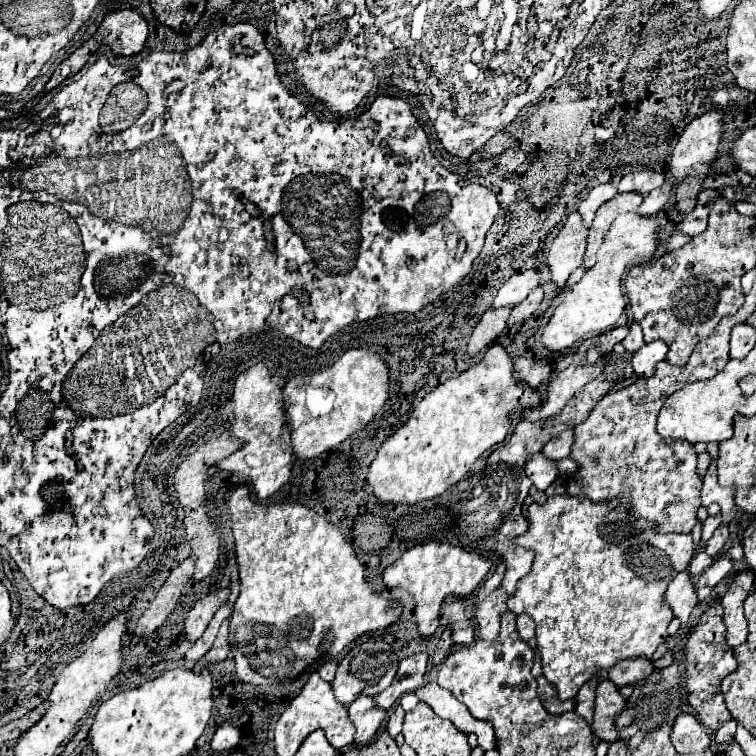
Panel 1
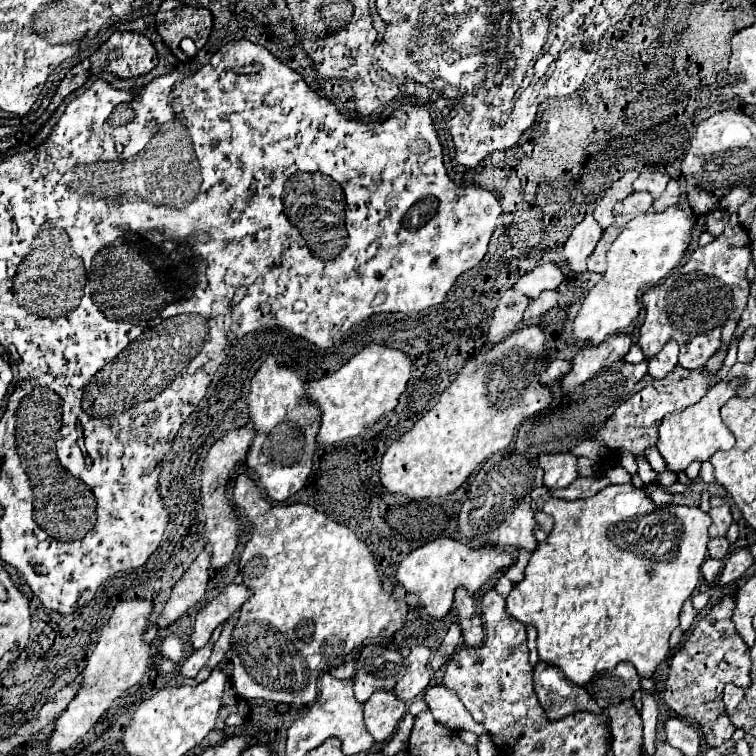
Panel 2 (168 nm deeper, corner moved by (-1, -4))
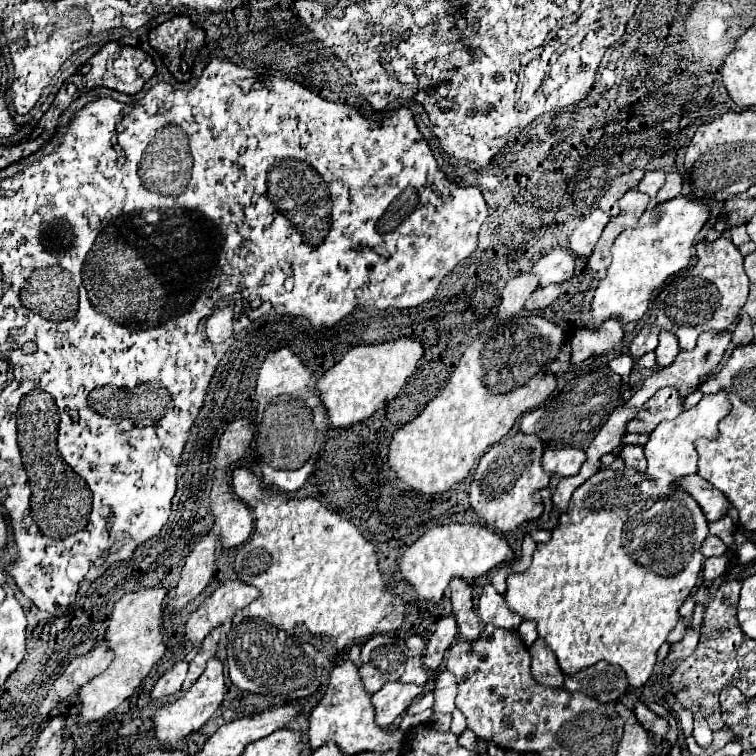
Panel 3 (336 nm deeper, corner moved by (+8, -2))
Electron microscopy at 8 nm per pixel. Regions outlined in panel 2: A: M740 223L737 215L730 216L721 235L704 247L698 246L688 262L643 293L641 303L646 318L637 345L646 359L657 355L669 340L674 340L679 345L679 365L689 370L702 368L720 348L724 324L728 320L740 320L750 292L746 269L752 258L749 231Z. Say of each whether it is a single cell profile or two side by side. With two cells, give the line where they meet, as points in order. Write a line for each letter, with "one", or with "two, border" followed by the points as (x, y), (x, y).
A: one

